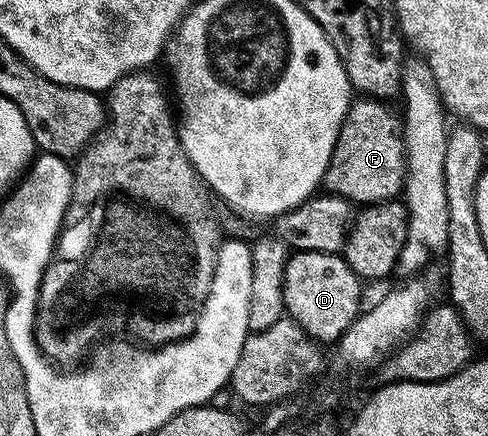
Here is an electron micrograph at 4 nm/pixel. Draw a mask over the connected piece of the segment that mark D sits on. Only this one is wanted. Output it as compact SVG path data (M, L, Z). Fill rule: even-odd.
M309 252L292 253L283 277L283 306L306 334L320 345L336 343L355 322L360 313L364 283L339 254Z

